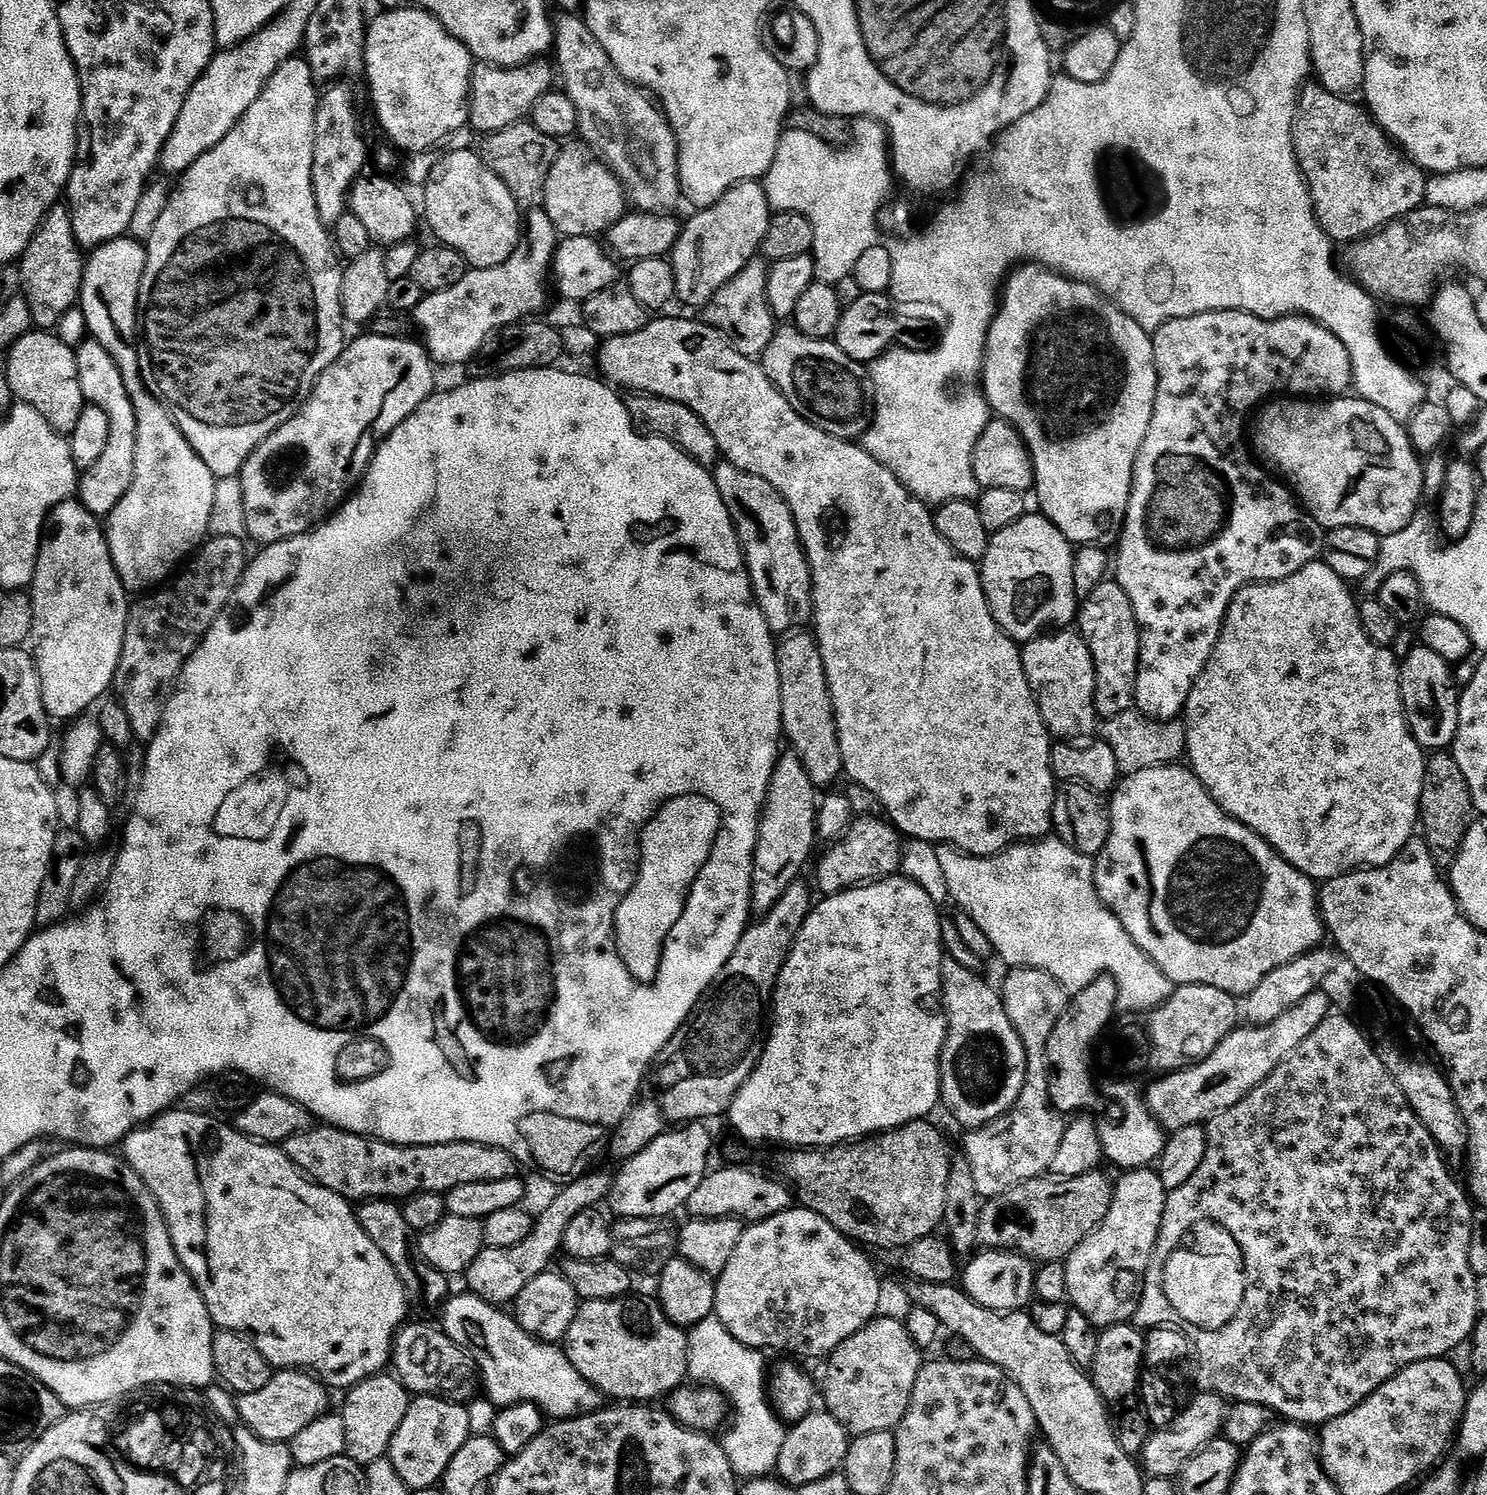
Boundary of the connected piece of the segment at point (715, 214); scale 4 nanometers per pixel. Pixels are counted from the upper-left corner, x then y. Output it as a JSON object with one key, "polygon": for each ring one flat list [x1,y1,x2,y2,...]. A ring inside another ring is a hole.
{"polygon":[[763,183,737,184,718,203,697,211,689,224,685,223,674,257,677,287,688,296,717,296,721,288,735,278,757,255,760,243,770,236,769,228,774,208]]}

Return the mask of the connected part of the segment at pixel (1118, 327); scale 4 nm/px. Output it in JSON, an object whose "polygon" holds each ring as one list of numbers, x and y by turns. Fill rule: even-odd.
{"polygon":[[1076,286,1080,288,1008,288,1004,292,1004,305,988,332,988,344,983,345,982,372,986,378,984,392,988,407,999,419,1016,427,1024,444,1028,447,1028,453,1032,456,1032,468,1034,471,1034,493,1040,499,1039,511,1074,546,1109,546,1115,545,1120,538,1120,532,1124,529,1124,519,1128,513,1128,503,1132,493,1132,475,1138,454,1142,450,1142,444,1146,434,1150,430,1150,422,1154,414,1154,402,1156,401,1156,363,1154,362,1153,337,1149,329,1138,326,1138,322,1131,320,1119,307,1107,308,1100,304,1095,308,1090,301,1098,296,1097,289,1092,286],[1068,300,1084,300,1080,304,1080,316,1084,320,1100,320,1097,324,1083,324,1080,320,1072,320,1063,328,1052,320,1064,320,1068,316],[1036,427,1045,428,1056,435,1056,440,1044,436,1040,444,1036,444]]}

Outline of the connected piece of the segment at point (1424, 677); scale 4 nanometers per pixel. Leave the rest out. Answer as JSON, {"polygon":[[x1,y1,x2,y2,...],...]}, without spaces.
{"polygon":[[1419,646,1408,657,1403,657,1400,664,1400,689,1404,699,1404,716,1408,720,1408,727,1412,729,1412,737,1417,740,1421,748,1451,749,1456,741,1458,726,1460,725,1460,694,1456,688,1456,680,1452,677,1453,665,1443,660,1434,650,1426,646]]}

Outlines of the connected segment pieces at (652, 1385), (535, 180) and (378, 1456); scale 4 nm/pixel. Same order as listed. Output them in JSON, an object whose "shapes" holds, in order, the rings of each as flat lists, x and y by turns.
{"shapes":[[[617,1298,614,1300,586,1300,577,1307,576,1317,570,1326,566,1337,566,1345,568,1344,568,1352,566,1358,574,1366,574,1370,578,1370,578,1374,582,1374,582,1378,586,1378,586,1382,590,1382,605,1397,613,1396,616,1400,640,1400,636,1402,648,1402,644,1400,660,1400,671,1397,677,1388,685,1383,684,1380,688,1376,688,1356,690,1357,690,1336,687,1331,679,1324,673,1324,668,1319,667,1312,659,1303,647,1304,644,1300,632,1300,633,1298]],[[521,122,505,128,503,132,493,132,487,140,488,145,482,149,484,163,494,174,498,174,498,178,502,178,502,182,506,182,515,200,525,202,524,200,532,200,535,196,537,199,543,193,552,167,556,165,557,141,542,134,542,130,538,130,531,122]],[[389,1374,369,1376,362,1383,355,1385,347,1393,348,1401,344,1404,342,1415,346,1426,346,1446,344,1451,355,1464,367,1466,385,1459,388,1447,402,1426,402,1418,406,1418,410,1393,399,1379]]]}

